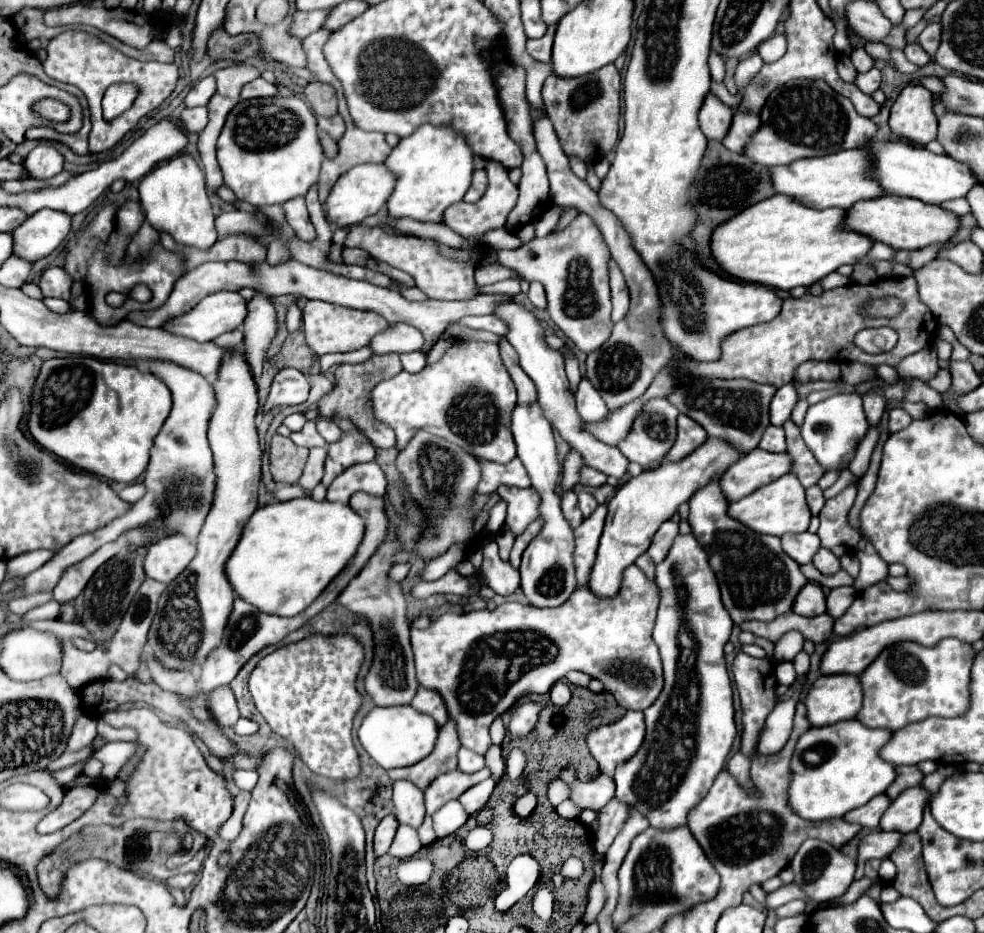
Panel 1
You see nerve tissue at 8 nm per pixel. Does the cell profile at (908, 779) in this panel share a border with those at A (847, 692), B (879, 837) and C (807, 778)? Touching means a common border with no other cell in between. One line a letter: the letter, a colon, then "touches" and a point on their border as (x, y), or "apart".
A: apart
B: apart
C: touches (892, 781)

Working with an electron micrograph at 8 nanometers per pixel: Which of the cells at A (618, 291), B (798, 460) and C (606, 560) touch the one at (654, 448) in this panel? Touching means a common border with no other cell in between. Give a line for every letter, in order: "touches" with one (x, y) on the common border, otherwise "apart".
A: apart
B: apart
C: touches (653, 466)

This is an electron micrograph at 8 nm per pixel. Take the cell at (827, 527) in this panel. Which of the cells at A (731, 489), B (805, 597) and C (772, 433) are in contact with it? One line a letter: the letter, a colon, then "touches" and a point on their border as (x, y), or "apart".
A: apart
B: apart
C: apart

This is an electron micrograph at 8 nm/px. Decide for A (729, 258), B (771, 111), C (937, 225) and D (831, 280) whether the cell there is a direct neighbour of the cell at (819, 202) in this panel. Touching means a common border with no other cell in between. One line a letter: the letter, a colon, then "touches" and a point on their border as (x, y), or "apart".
A: touches (809, 206)
B: touches (816, 156)
C: touches (864, 199)
D: apart

